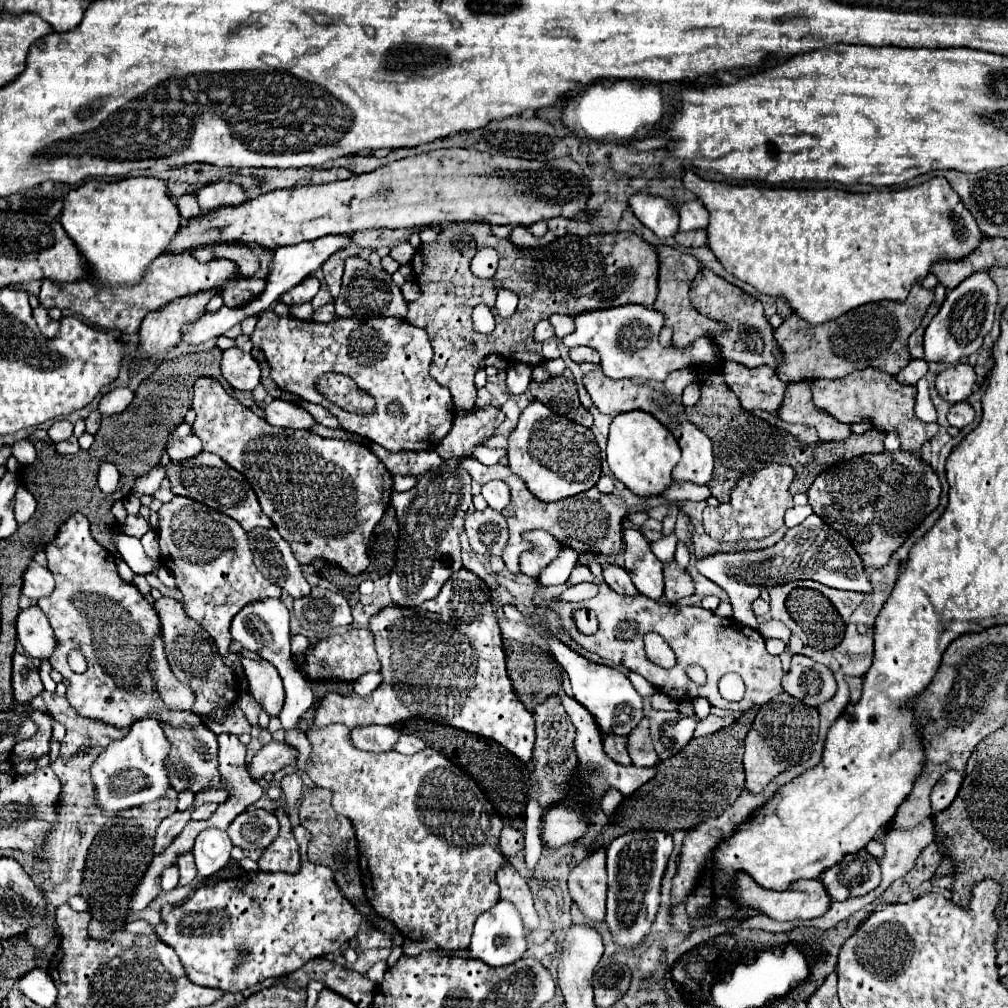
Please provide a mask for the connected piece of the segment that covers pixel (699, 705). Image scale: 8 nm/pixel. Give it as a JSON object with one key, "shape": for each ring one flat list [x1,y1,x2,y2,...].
{"shape":[[699,696,699,698,695,698,693,700,693,708,695,708,695,722,697,720,701,720,701,718,705,718,707,714,709,714,709,710,711,710,711,704,709,704,709,700,707,698,703,698,703,696]]}

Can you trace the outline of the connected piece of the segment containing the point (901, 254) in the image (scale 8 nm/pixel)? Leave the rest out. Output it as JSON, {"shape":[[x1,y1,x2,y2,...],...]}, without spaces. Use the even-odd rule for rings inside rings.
{"shape":[[693,172,683,176,689,188,711,212,707,226,709,248,725,270,755,286,761,294,787,298,791,308,809,324,825,324,839,314,847,314,869,302,903,302,913,284,921,282,939,260,963,260,983,240,979,224,959,200,947,178,937,176,923,184,903,190,881,190,853,194,835,188,767,188,767,186,729,186,703,180]]}

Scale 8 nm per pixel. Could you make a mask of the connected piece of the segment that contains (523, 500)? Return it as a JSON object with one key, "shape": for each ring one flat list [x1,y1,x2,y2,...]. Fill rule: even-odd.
{"shape":[[473,456,457,458,457,464,471,474,475,480,503,480,511,488,511,504,503,510,503,516,509,524,509,544,503,550,503,562,507,564,509,572,519,574,519,554,525,550,525,540,521,538,523,532,541,528,545,532,551,532,563,546,577,550,581,556,585,554,605,554,615,556,623,548,623,534,621,534,621,522,625,518,625,500,617,494,603,494,597,488,591,488,587,492,581,492,579,496,569,496,567,500,557,502,541,502,537,500,525,486,525,482,515,476,507,466,485,466]]}

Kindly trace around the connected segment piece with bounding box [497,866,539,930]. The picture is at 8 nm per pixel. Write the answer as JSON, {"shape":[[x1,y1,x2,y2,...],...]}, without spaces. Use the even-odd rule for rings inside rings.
{"shape":[[505,866,497,872,497,884,501,888,501,898,511,900,521,914,523,926,527,930,535,930,539,926,539,916,533,906,533,896,527,886,527,880,511,866]]}

